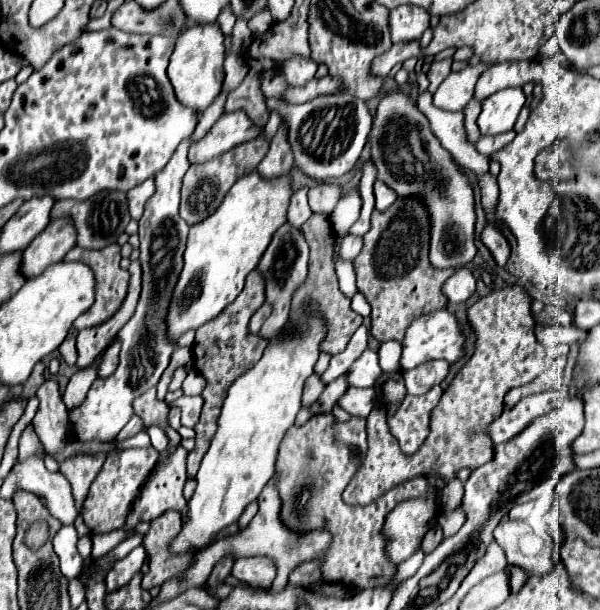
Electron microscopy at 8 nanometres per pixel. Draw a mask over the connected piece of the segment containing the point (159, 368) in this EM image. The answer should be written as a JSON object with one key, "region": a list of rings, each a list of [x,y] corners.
{"region":[[[190,139],[182,141],[168,165],[156,175],[156,193],[148,201],[142,219],[138,221],[140,235],[140,265],[142,265],[142,293],[138,299],[136,313],[120,329],[120,363],[118,369],[108,379],[96,379],[86,395],[86,401],[68,415],[70,429],[78,441],[112,441],[120,429],[130,421],[132,401],[150,387],[156,387],[160,375],[170,363],[174,351],[172,341],[168,341],[168,329],[164,329],[164,317],[168,315],[168,301],[172,299],[172,289],[184,267],[184,249],[188,237],[188,223],[178,215],[180,187],[186,169],[190,167],[188,155]]]}

